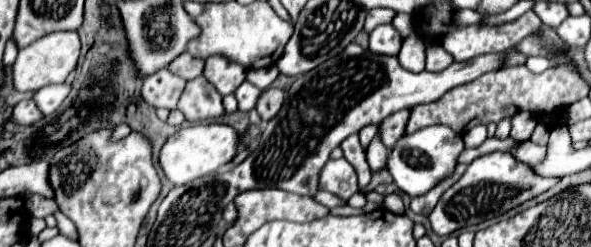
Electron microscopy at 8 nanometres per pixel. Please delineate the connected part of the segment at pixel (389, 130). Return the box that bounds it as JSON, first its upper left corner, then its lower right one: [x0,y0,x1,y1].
[379,109,411,149]

